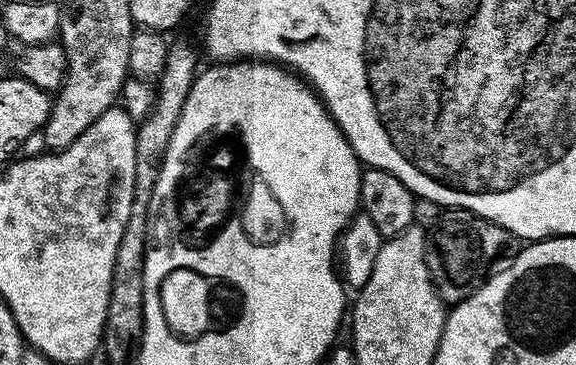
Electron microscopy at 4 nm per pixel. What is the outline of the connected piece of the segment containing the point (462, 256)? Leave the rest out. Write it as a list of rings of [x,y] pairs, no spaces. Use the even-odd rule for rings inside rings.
[[[450,208],[434,227],[429,227],[426,240],[426,263],[430,279],[443,303],[457,304],[472,296],[492,274],[498,274],[514,261],[520,239],[500,224],[489,222],[470,210]]]

